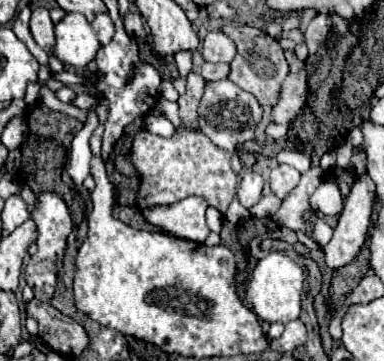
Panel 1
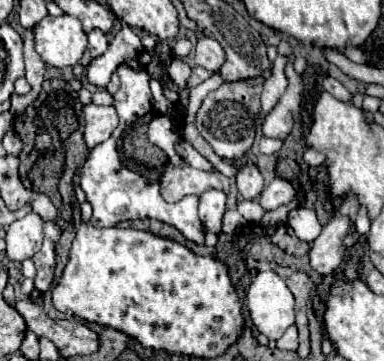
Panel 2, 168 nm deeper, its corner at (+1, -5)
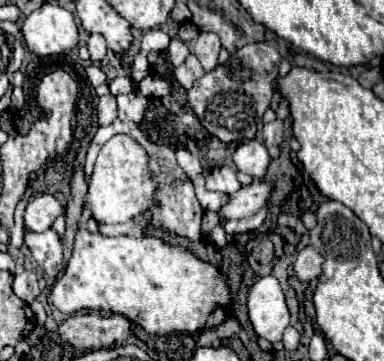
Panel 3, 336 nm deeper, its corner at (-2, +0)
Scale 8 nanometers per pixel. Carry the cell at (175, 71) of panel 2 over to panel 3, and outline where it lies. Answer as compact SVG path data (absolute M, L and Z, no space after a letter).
M173 39L169 45L169 57L171 57L171 65L179 67L189 57L189 47L183 41Z

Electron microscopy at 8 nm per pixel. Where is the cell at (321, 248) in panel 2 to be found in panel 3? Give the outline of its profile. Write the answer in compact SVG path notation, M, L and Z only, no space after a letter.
M305 247L303 251L299 251L299 257L295 261L297 279L311 281L311 279L319 277L323 263L325 263L325 259L313 247Z

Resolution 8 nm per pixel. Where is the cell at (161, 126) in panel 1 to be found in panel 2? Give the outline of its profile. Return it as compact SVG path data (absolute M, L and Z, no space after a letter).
M178 140L176 142L176 152L190 164L190 166L194 166L194 168L200 168L200 170L210 170L210 172L216 172L216 168L198 152L198 150L194 150L188 142L184 142L184 140Z

